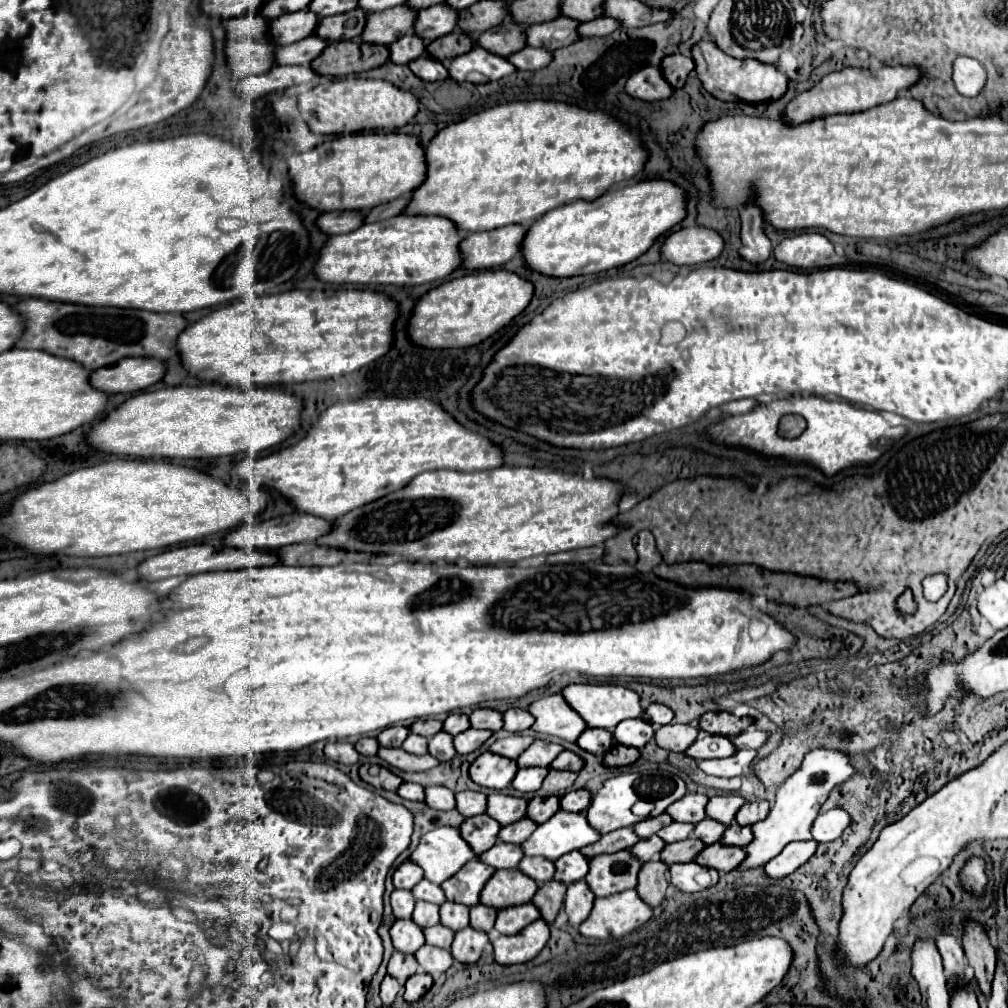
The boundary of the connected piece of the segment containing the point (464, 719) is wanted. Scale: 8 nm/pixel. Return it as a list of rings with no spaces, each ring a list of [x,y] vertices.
[[[450,713],[448,719],[444,721],[444,731],[448,731],[450,735],[458,735],[468,727],[470,727],[470,721],[468,721],[468,715],[464,713]]]

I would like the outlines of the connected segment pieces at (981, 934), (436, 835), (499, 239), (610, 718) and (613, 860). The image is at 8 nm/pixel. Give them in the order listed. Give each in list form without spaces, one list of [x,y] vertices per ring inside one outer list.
[[[974,919],[964,921],[962,947],[968,957],[970,967],[974,969],[974,977],[976,977],[982,993],[988,997],[994,969],[996,969],[996,949],[992,947],[982,923],[978,923]]]
[[[438,827],[426,833],[410,855],[424,869],[424,875],[438,885],[456,875],[474,857],[472,847],[462,839],[458,827]]]
[[[508,225],[492,231],[470,233],[462,241],[464,267],[488,269],[488,267],[504,265],[512,257],[520,255],[520,247],[526,237],[526,231],[528,227],[524,225]]]
[[[574,683],[562,689],[568,705],[580,713],[580,717],[588,723],[588,727],[600,727],[606,731],[614,731],[616,725],[624,719],[642,717],[644,709],[640,705],[640,697],[636,691],[622,685],[596,685],[596,683]]]
[[[630,849],[592,857],[586,883],[596,897],[608,897],[626,889],[634,889],[640,869],[642,863],[636,855],[632,855]]]

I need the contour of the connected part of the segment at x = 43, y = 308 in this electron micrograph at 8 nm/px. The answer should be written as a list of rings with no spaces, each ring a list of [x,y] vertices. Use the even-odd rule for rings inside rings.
[[[26,297],[16,305],[16,311],[26,317],[26,331],[16,347],[42,349],[52,355],[76,359],[88,369],[112,365],[124,357],[156,357],[168,361],[176,355],[176,339],[190,325],[180,313],[152,313],[140,309],[118,307],[88,307],[60,303],[48,299]]]

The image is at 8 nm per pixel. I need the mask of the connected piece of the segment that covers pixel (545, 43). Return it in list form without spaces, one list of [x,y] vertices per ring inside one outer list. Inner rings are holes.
[[[564,15],[546,21],[546,23],[536,23],[526,29],[528,35],[528,45],[532,47],[544,47],[548,51],[556,51],[560,47],[572,45],[574,41],[580,39],[578,33],[580,21],[576,19],[566,19]]]

